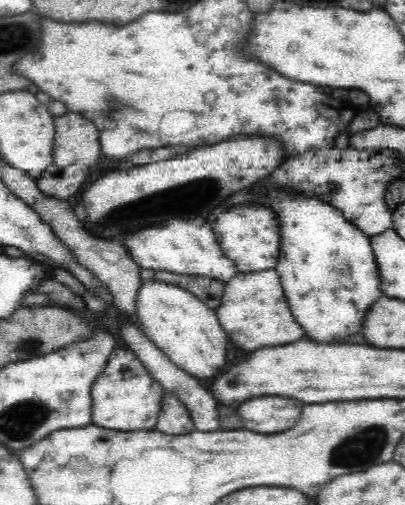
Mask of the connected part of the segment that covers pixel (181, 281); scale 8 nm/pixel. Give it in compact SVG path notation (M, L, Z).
M154 271L154 279L194 293L212 311L216 311L222 305L222 295L224 295L226 285L218 279L210 279L210 277L202 277L202 275L176 275L170 271Z

